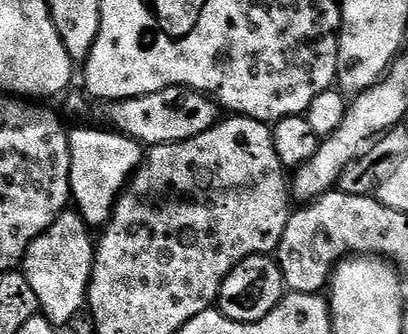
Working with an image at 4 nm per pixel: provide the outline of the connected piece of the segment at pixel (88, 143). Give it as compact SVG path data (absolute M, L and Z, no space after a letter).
M92 127L68 131L66 187L67 190L68 187L72 190L72 199L76 202L75 210L92 229L99 228L108 221L120 188L125 186L126 178L135 170L138 161L137 140L127 134L112 131L95 131Z

